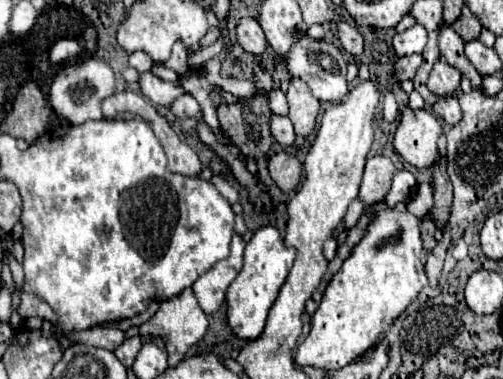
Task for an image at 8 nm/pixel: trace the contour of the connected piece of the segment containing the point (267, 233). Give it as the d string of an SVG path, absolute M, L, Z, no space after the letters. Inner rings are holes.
M261 226L245 246L245 260L239 276L227 288L227 324L243 340L255 340L267 320L267 312L277 298L285 276L295 260L295 248L287 248L275 226Z

